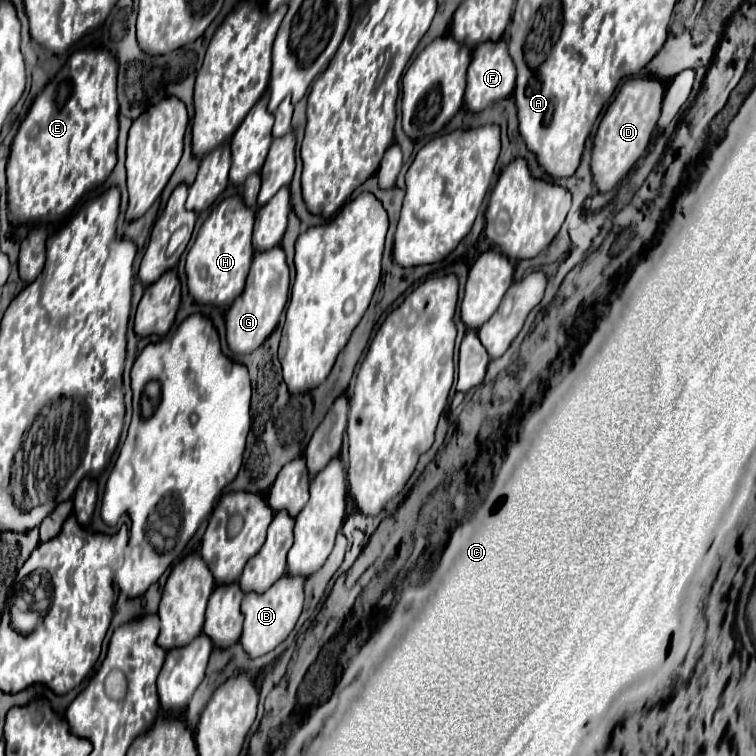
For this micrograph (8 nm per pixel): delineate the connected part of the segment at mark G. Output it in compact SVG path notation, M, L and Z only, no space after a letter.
M272 247L272 251L258 251L252 259L252 267L244 285L244 291L230 305L226 313L226 341L234 353L250 353L258 349L264 339L276 329L280 313L286 305L290 289L288 265L282 247Z

